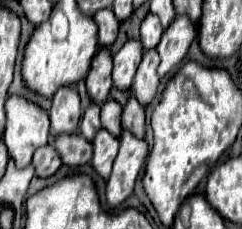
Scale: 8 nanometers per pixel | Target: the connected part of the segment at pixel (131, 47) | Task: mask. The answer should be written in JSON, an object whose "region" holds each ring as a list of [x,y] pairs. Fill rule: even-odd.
{"region":[[[130,39],[124,43],[124,47],[114,55],[114,69],[112,69],[112,81],[116,89],[130,89],[136,69],[142,59],[142,43],[136,39]]]}

